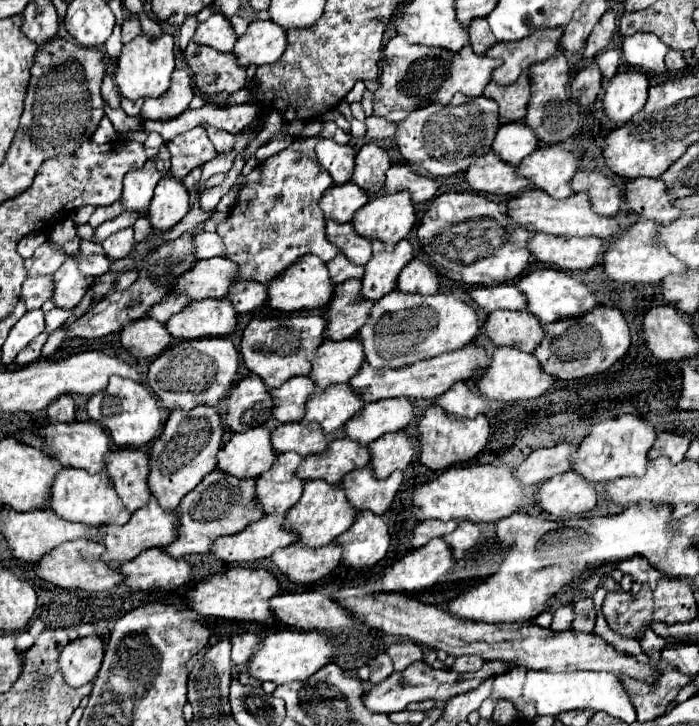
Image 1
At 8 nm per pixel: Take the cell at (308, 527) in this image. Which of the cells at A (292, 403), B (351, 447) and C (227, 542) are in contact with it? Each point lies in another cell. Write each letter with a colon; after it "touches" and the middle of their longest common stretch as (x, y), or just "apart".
A: apart
B: touches (324, 481)
C: touches (288, 530)

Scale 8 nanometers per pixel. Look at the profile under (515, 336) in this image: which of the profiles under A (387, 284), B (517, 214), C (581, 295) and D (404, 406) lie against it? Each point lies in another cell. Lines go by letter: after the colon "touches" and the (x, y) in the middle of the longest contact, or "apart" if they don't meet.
A: apart
B: apart
C: touches (533, 315)
D: apart

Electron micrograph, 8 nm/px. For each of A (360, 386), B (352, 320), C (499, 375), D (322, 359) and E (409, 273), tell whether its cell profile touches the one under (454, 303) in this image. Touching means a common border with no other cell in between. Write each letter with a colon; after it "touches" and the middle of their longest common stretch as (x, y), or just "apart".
A: touches (417, 361)
B: touches (366, 319)
C: apart
D: touches (361, 346)
E: touches (416, 292)

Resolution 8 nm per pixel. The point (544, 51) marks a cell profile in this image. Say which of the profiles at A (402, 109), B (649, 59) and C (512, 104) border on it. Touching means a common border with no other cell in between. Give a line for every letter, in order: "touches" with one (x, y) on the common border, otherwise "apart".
A: touches (494, 66)
B: apart
C: touches (509, 83)

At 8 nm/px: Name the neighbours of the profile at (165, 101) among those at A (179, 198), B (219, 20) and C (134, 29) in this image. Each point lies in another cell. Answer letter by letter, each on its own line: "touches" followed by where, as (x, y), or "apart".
A: apart
B: apart
C: apart

